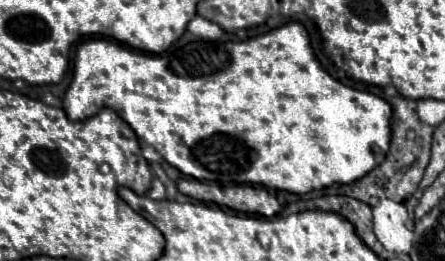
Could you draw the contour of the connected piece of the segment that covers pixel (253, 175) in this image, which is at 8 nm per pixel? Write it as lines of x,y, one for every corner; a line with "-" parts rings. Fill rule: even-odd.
289,22
281,28
275,28
267,34
263,34
263,36
257,36
257,38
251,38
251,40
245,40
245,42
207,42
207,40
203,42
203,40
195,40
195,42
189,42
189,44
181,46
179,50
165,52
161,56
135,52
135,50
129,50
129,48
121,46
119,42
111,42
111,40
87,40
77,48
75,76
73,76
73,82
71,82
65,98
63,98
63,110
67,112
67,116
71,120
91,118
103,106
115,110
135,130
135,134
143,142
151,144
171,166
179,168
185,176
193,176
197,180
217,182
217,184
261,184
261,186
267,186
267,188
277,188
277,190
285,190
285,192
293,192
293,194
307,194
311,190
321,190
321,188
327,188
331,184
357,182
357,178
361,178
361,174
369,174
369,170
373,170
373,166
379,166
385,160
385,154
389,150
391,106
383,98
379,98
371,92
361,92
361,90
355,90
355,88
349,88
349,86
337,82
335,78
331,78
323,70
327,67
321,66
319,60
315,58
313,48
311,48
311,40
309,40
309,32
299,22
-
373,146
379,148
377,158
373,154

